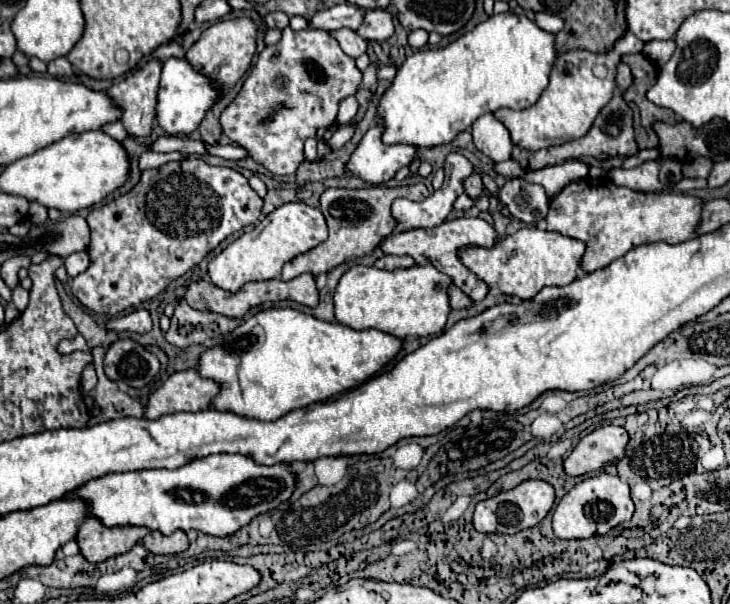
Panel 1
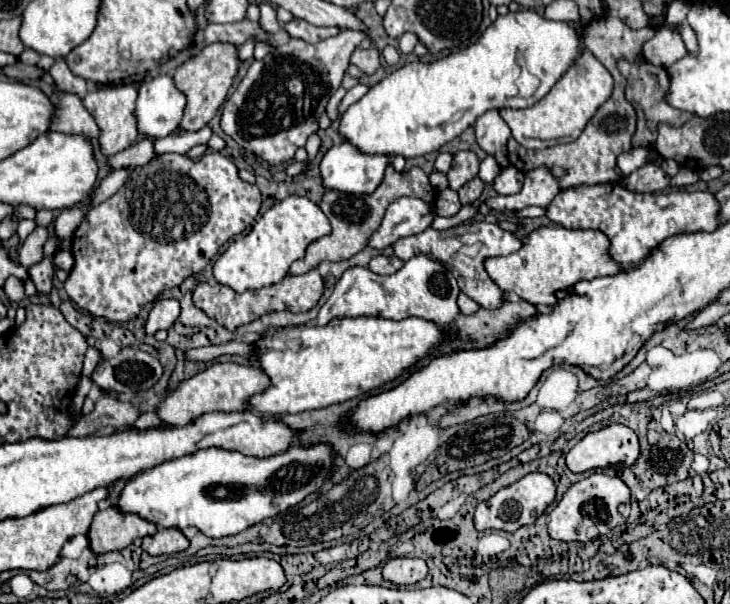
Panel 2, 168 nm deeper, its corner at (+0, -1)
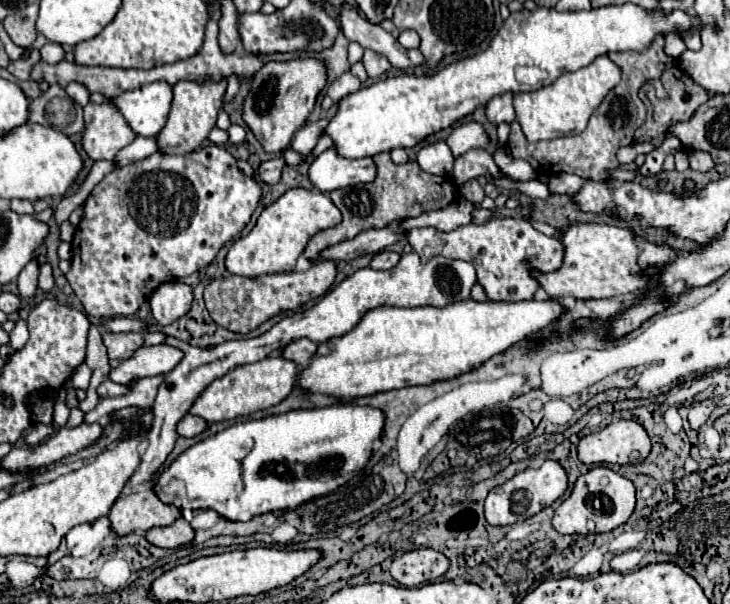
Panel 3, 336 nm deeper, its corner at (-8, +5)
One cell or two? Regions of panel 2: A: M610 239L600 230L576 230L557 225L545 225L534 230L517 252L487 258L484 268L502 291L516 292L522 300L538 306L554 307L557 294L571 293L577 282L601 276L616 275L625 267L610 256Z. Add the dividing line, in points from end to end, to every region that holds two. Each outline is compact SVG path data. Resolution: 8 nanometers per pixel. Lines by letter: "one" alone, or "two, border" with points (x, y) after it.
A: one

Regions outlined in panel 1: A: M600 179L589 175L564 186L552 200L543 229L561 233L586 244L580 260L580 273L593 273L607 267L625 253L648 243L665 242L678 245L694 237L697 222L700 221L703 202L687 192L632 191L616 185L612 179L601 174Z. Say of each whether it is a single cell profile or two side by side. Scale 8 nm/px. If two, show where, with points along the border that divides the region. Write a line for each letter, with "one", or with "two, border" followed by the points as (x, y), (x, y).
A: one

